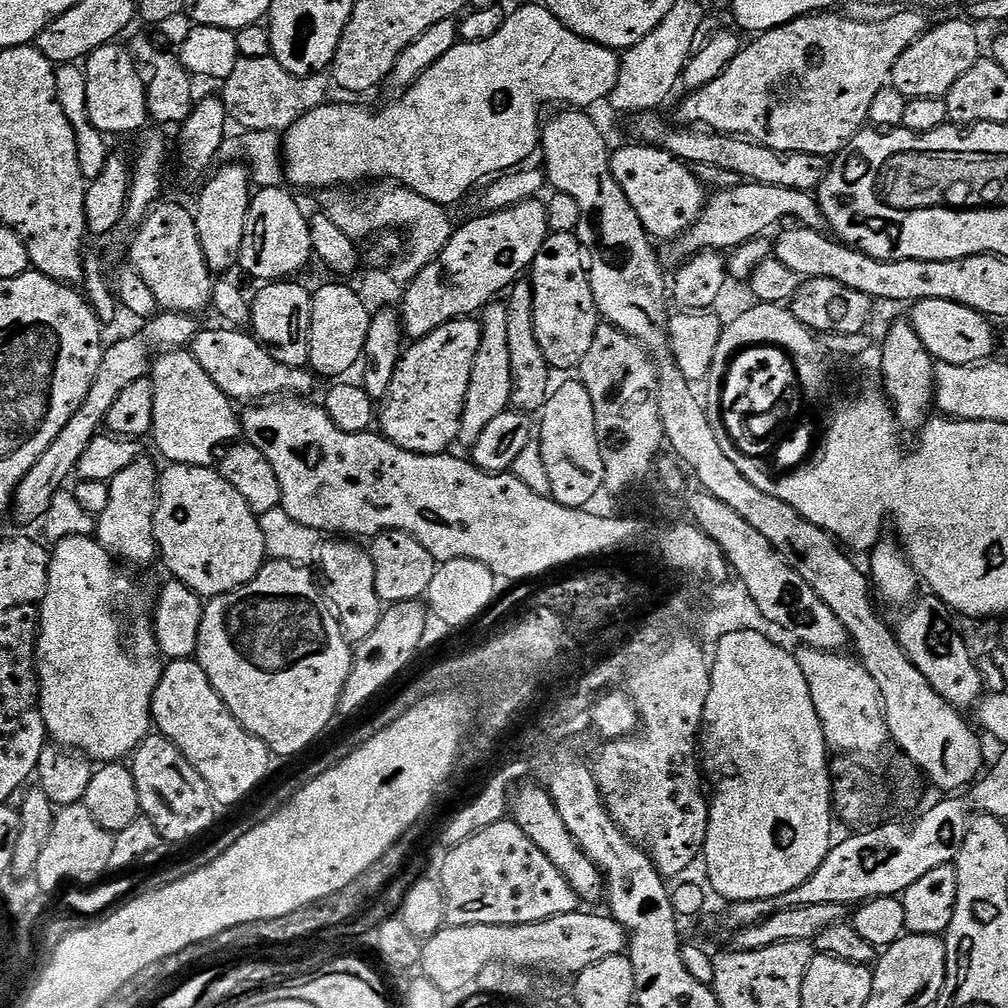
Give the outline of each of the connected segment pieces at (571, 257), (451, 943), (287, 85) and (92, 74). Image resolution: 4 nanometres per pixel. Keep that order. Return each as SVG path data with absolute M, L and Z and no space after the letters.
M570 232L549 234L530 267L534 296L534 334L538 337L538 346L542 346L542 354L546 354L549 368L553 370L579 369L582 358L586 358L594 342L594 334L600 329L602 317L596 309L588 281L589 271L586 250L580 245L579 238Z
M577 910L555 915L541 923L447 925L423 943L420 970L442 988L456 988L456 984L463 987L468 976L476 978L490 963L505 962L552 974L564 971L575 974L594 962L621 955L627 949L628 933L625 928L611 915L603 915Z
M272 55L266 58L240 56L230 76L222 81L222 99L227 119L237 120L241 129L270 130L283 134L290 125L305 116L310 110L320 108L329 99L330 80L327 75L295 76L290 74Z
M113 42L94 50L87 56L82 68L86 78L89 120L103 134L113 132L116 136L122 135L123 132L139 133L150 124L146 80L142 75L141 65L127 47L119 48L120 46L119 43Z

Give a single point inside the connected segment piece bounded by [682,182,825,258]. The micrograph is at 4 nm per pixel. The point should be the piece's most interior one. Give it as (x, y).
(734, 216)

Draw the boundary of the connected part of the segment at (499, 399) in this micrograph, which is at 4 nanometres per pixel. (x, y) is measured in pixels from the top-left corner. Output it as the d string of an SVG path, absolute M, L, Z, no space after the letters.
M488 303L483 307L479 321L480 345L474 358L474 370L470 370L470 390L466 390L466 402L460 419L459 443L464 446L478 442L478 434L482 434L482 430L486 430L486 426L490 426L498 414L510 408L510 346L506 346L506 303Z

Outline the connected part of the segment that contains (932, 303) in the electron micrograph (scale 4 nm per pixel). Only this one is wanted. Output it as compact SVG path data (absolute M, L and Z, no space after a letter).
M919 300L911 305L912 329L926 346L933 361L954 366L982 364L993 359L996 348L996 332L992 329L993 321L989 317L958 301Z

